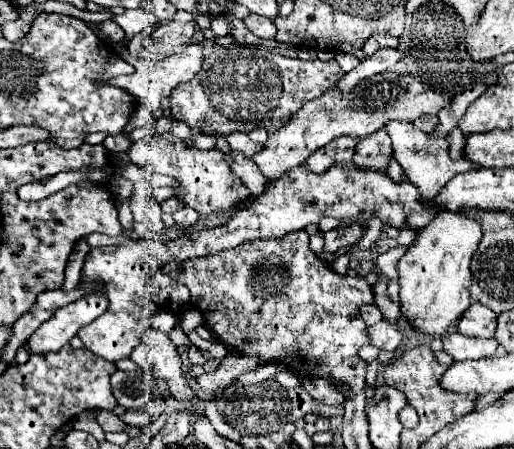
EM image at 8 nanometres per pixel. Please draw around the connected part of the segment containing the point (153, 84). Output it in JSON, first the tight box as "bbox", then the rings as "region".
{"bbox":[110,44,204,108],"region":[[[190,44],[182,54],[172,54],[160,62],[156,60],[138,60],[138,58],[132,58],[128,52],[124,54],[124,58],[136,68],[134,74],[130,76],[118,76],[110,82],[114,82],[114,86],[122,86],[124,90],[130,90],[130,94],[134,94],[140,102],[144,104],[154,104],[156,108],[160,106],[160,102],[164,98],[170,96],[170,92],[174,90],[174,86],[182,84],[182,82],[188,82],[190,78],[194,78],[194,74],[198,74],[198,70],[202,68],[202,52],[204,52],[204,46],[202,44]]]}

